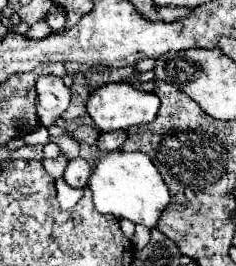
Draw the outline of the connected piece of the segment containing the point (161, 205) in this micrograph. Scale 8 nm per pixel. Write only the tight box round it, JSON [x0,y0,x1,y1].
[89,152,171,230]

